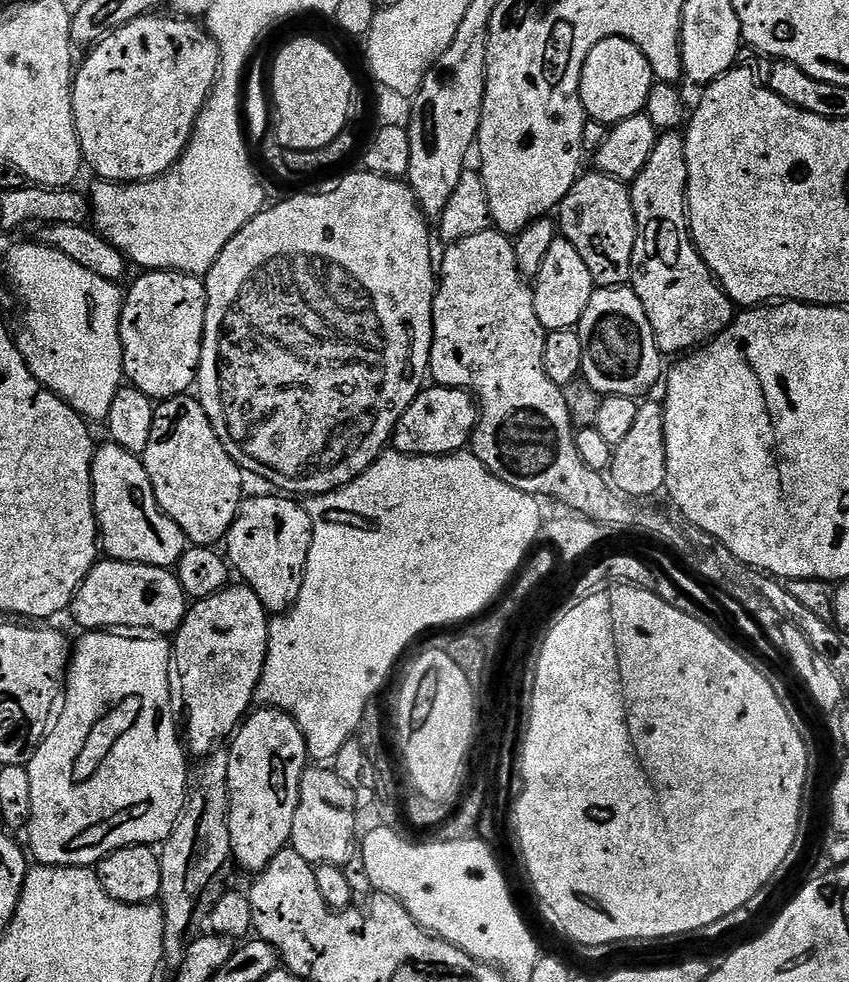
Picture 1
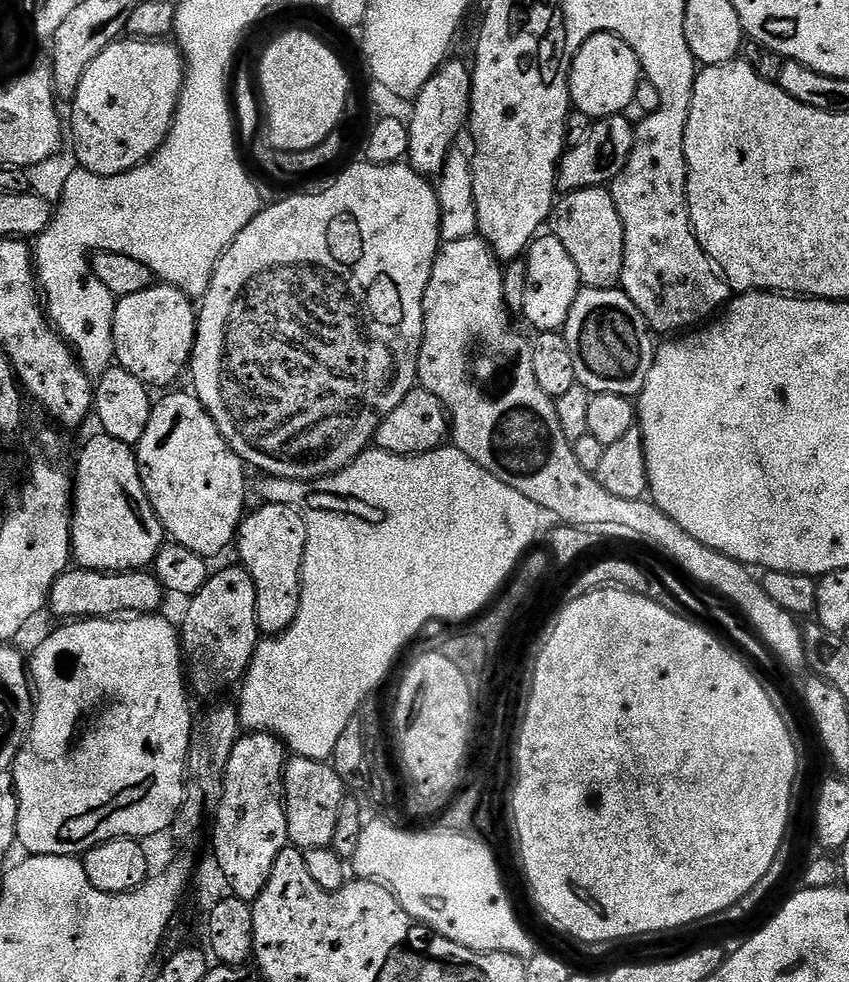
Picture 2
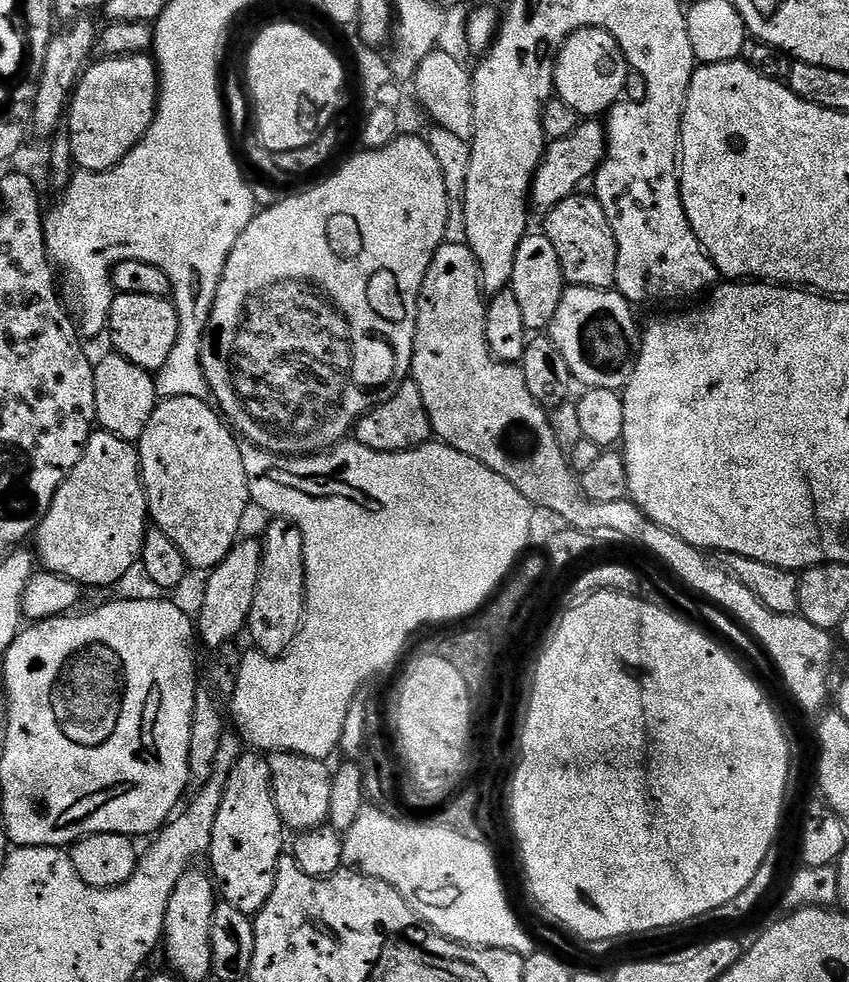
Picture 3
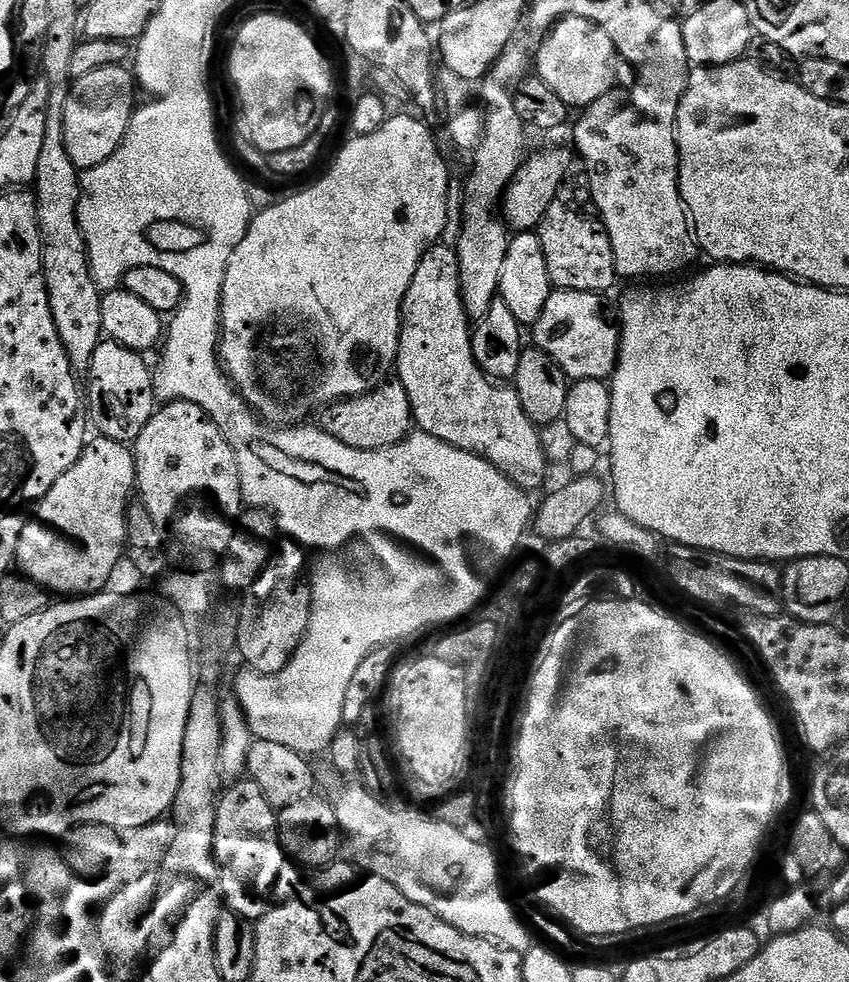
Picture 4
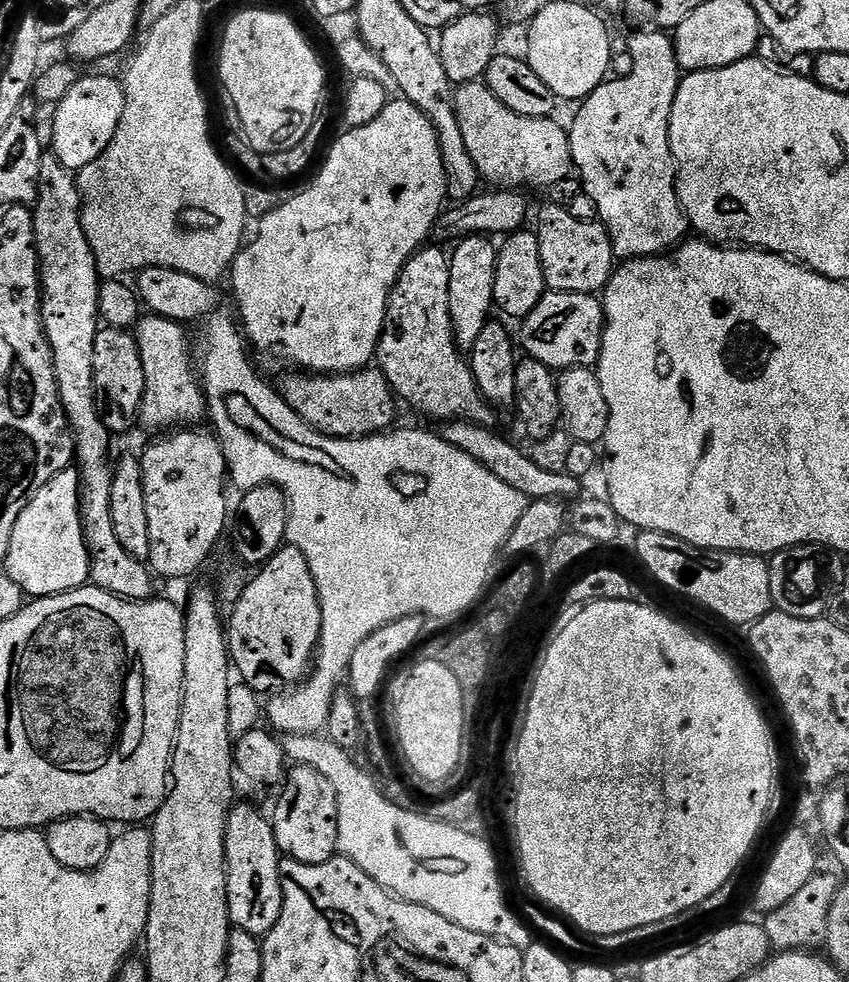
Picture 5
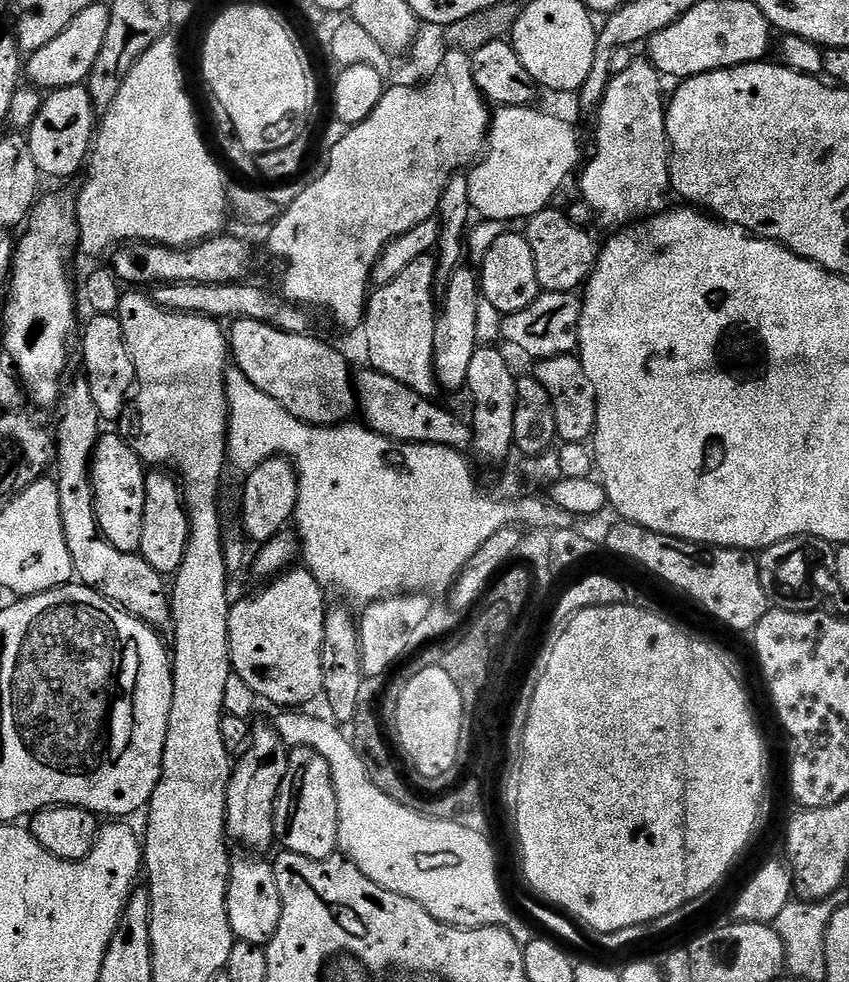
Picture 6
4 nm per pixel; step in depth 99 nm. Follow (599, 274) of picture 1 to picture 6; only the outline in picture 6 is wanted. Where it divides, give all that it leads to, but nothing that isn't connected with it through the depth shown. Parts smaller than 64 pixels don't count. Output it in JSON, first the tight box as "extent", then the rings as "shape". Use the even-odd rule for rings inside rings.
{"extent":[526,206,598,292],"shape":[[[556,206],[544,208],[527,221],[526,235],[530,250],[534,250],[534,270],[538,270],[538,282],[546,292],[576,292],[588,283],[588,277],[596,271],[598,240],[580,224],[575,224]]]}

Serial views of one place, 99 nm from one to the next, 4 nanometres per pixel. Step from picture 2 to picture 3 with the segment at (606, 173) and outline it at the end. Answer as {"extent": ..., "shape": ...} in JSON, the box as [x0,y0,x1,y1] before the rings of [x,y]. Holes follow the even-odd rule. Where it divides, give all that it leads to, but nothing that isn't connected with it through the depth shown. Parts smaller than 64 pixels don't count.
{"extent":[531,118,608,210],"shape":[[[596,118],[585,119],[574,130],[574,134],[551,141],[544,149],[544,156],[532,180],[531,207],[551,210],[554,206],[558,206],[558,202],[573,195],[583,180],[591,181],[604,160],[607,143],[608,134],[605,125]]]}

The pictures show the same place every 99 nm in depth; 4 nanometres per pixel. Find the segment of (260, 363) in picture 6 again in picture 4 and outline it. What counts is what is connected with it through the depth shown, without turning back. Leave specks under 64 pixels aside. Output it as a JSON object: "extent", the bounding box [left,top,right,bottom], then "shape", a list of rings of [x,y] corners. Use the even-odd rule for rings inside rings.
{"extent":[322,378,414,450],"shape":[[[396,378],[380,384],[364,396],[351,396],[348,400],[331,405],[328,414],[329,416],[322,421],[324,431],[346,442],[346,446],[354,446],[358,450],[392,448],[411,436],[414,431],[412,407],[406,394],[406,386],[402,386]]]}

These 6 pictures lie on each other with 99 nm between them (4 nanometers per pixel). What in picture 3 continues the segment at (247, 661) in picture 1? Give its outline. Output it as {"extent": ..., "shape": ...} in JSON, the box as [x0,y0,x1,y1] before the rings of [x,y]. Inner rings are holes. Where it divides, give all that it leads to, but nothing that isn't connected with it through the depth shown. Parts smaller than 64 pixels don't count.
{"extent":[198,539,264,650],"shape":[[[241,539],[226,554],[226,558],[218,567],[207,573],[208,585],[204,588],[204,601],[200,604],[200,620],[198,616],[198,636],[211,650],[219,650],[231,644],[236,635],[245,631],[248,615],[254,606],[254,594],[258,590],[260,567],[264,561],[264,546],[259,539]]]}

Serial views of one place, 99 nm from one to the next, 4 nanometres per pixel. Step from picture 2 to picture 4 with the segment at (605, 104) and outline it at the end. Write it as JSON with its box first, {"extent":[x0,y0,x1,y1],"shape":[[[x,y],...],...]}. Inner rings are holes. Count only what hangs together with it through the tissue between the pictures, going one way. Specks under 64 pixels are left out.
{"extent":[534,16,618,109],"shape":[[[565,16],[547,29],[545,36],[540,54],[534,58],[534,72],[569,109],[586,109],[616,88],[618,50],[606,30],[586,18]]]}

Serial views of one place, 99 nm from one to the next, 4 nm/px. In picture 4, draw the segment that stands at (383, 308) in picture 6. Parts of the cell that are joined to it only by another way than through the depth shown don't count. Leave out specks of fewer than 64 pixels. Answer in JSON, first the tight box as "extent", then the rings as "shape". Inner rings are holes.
{"extent":[394,242,550,490],"shape":[[[437,242],[425,250],[418,262],[410,290],[406,290],[404,304],[400,307],[400,345],[394,372],[400,384],[406,386],[415,427],[450,446],[483,456],[525,490],[540,488],[544,484],[544,475],[550,469],[550,461],[542,450],[540,428],[522,408],[515,387],[494,382],[480,369],[472,349],[472,330],[462,298],[456,249]]]}

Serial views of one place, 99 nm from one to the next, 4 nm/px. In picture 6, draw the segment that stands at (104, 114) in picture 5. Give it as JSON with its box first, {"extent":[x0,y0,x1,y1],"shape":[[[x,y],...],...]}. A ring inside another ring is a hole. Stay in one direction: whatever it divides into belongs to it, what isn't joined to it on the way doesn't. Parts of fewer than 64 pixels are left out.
{"extent":[26,87,98,180],"shape":[[[87,87],[58,88],[49,91],[44,98],[38,118],[26,129],[30,154],[45,177],[57,176],[64,180],[85,167],[94,143],[94,133],[98,127],[98,115],[92,107]]]}

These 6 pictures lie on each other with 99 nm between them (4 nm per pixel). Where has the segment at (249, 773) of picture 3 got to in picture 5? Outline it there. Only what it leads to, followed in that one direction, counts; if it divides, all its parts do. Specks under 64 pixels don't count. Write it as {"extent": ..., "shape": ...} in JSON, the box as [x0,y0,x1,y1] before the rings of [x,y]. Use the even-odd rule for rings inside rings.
{"extent":[224,803,284,938],"shape":[[[237,803],[228,814],[224,857],[228,867],[226,894],[231,927],[246,930],[257,938],[267,936],[282,914],[284,901],[280,881],[282,853],[276,844],[271,819],[263,816],[252,804]]]}

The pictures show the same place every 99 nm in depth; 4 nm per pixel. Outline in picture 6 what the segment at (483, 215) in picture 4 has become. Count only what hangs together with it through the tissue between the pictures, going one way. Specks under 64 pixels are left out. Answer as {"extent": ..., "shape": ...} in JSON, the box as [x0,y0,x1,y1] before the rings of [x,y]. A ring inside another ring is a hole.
{"extent":[434,266,482,392],"shape":[[[462,266],[450,278],[450,286],[442,294],[442,307],[438,312],[434,334],[434,370],[436,383],[441,389],[456,392],[465,387],[470,374],[470,362],[474,359],[478,338],[479,304],[482,299],[480,277],[468,266]]]}

